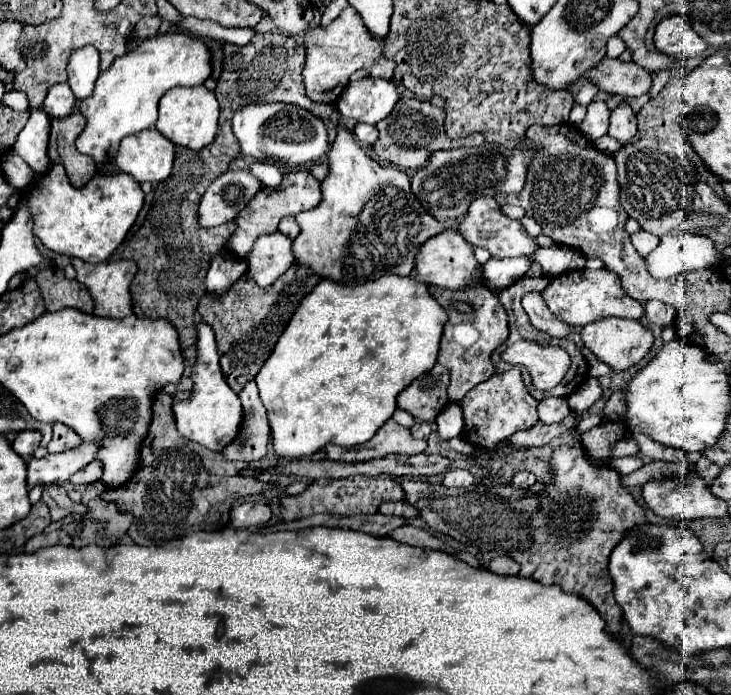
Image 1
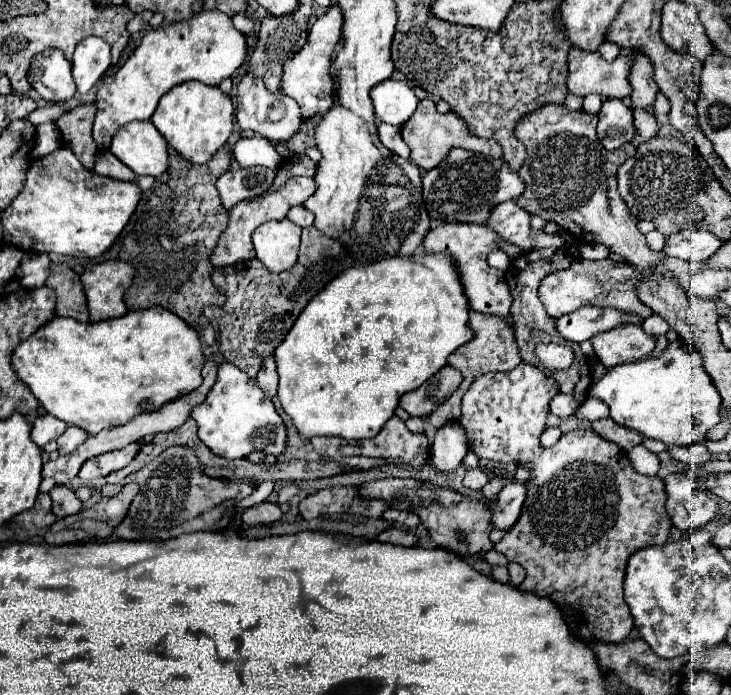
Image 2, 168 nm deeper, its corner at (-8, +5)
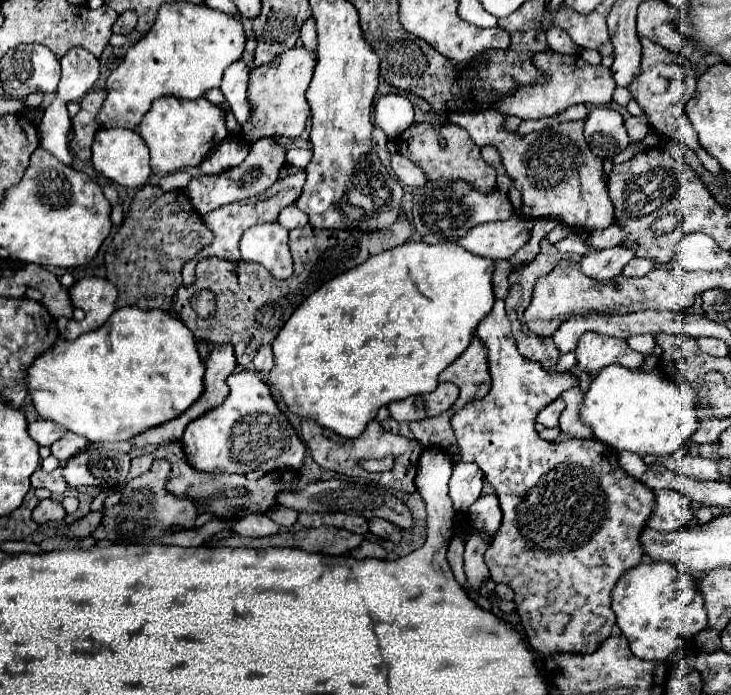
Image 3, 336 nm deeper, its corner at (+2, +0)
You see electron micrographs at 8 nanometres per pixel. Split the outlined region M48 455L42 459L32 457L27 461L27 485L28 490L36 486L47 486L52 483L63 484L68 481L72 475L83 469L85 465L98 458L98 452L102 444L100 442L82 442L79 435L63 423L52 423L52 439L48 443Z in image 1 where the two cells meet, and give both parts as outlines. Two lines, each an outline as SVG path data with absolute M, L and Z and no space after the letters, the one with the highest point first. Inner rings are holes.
M52 423L52 439L48 443L47 451L49 454L59 454L70 451L81 444L82 439L79 435L63 423Z
M81 442L79 446L64 453L48 454L42 459L30 458L27 461L28 490L52 483L62 485L75 472L98 458L100 447L100 442Z

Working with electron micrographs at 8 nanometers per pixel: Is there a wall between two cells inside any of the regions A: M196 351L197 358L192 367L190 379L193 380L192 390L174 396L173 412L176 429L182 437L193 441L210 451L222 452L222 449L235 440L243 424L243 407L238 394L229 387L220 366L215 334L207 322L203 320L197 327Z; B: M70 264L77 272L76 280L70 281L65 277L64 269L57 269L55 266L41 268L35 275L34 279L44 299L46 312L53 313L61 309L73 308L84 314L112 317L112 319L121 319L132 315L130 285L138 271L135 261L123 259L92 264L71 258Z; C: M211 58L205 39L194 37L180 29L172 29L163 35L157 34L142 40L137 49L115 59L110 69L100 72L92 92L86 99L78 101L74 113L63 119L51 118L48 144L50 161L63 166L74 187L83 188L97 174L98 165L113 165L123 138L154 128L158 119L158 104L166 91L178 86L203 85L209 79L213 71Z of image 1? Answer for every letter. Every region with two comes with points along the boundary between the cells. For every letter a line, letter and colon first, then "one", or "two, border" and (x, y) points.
A: one
B: two, border (75, 280), (78, 280), (90, 295), (93, 303), (92, 313)
C: two, border (76, 110), (83, 115), (85, 124), (75, 140), (75, 146), (98, 164)

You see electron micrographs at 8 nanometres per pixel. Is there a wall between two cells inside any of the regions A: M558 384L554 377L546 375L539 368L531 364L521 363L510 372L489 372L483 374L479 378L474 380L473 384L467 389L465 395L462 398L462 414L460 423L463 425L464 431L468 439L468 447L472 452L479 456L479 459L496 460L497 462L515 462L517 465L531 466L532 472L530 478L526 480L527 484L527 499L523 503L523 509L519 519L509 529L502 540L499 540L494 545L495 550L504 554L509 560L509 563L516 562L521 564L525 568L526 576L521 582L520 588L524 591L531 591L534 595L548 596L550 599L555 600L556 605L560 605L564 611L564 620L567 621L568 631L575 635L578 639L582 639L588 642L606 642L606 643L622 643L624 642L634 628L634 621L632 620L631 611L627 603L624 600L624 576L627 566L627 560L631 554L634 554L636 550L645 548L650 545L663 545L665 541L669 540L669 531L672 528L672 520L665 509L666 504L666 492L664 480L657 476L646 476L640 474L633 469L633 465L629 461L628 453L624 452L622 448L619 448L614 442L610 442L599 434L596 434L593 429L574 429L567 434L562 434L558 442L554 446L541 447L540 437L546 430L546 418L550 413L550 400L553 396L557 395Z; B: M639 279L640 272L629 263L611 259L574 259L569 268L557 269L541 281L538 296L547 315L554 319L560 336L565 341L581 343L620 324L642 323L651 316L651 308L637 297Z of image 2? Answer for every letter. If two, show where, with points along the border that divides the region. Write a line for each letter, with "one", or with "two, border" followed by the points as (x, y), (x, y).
A: one
B: two, border (553, 318), (581, 306), (596, 306), (629, 312), (641, 321)

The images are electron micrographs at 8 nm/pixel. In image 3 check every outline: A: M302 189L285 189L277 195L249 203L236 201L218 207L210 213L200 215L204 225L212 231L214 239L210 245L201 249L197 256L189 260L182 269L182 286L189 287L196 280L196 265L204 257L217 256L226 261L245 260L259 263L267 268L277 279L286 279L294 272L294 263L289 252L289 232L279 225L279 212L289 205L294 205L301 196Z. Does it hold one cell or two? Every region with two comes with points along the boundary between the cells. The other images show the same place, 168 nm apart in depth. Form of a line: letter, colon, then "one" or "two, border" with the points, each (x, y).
A: two, border (277, 222), (252, 224), (244, 231), (239, 239), (239, 256), (241, 259)

